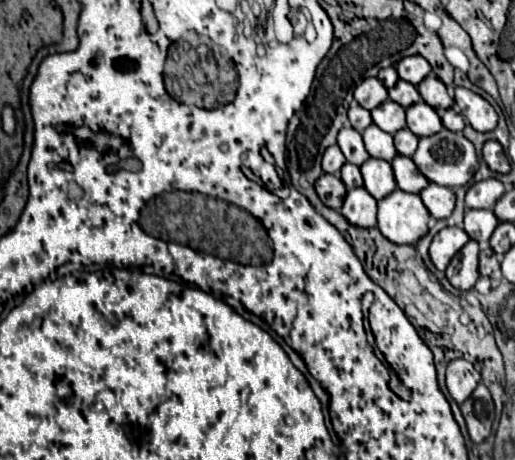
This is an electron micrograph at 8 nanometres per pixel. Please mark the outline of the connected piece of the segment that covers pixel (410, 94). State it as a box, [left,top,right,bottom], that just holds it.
[388,80,422,108]

